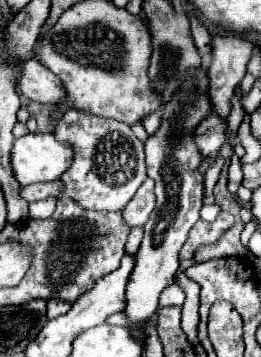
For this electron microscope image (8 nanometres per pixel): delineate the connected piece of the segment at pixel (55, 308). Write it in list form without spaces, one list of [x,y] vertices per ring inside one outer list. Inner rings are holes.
[[[52,298],[52,300],[48,302],[48,312],[46,312],[46,316],[48,316],[48,320],[52,320],[52,318],[58,318],[58,316],[66,314],[68,310],[70,310],[70,302],[62,302],[62,300]]]

